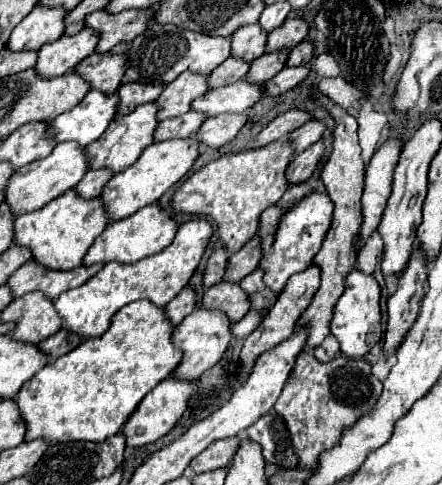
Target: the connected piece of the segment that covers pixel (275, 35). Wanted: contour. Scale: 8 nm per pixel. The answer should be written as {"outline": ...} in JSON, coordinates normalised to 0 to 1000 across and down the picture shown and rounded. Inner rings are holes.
{"outline":[[[652,37],[638,54],[629,54],[606,70],[602,103],[620,107],[633,99],[665,99],[674,87],[697,78],[697,62],[701,49],[688,37]]]}

